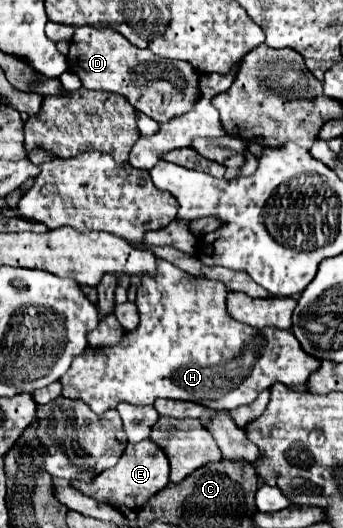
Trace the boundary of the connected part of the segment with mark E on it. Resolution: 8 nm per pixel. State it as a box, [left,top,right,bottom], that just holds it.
[73,441,169,509]

